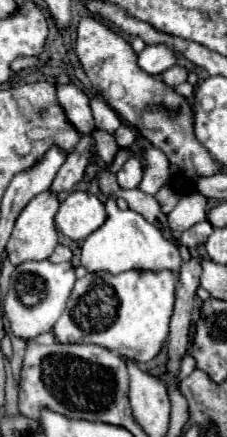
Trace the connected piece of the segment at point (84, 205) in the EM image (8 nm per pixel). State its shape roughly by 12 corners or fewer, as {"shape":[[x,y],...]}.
{"shape":[[70,192],[56,228],[84,240],[106,222],[106,208],[92,192]]}

